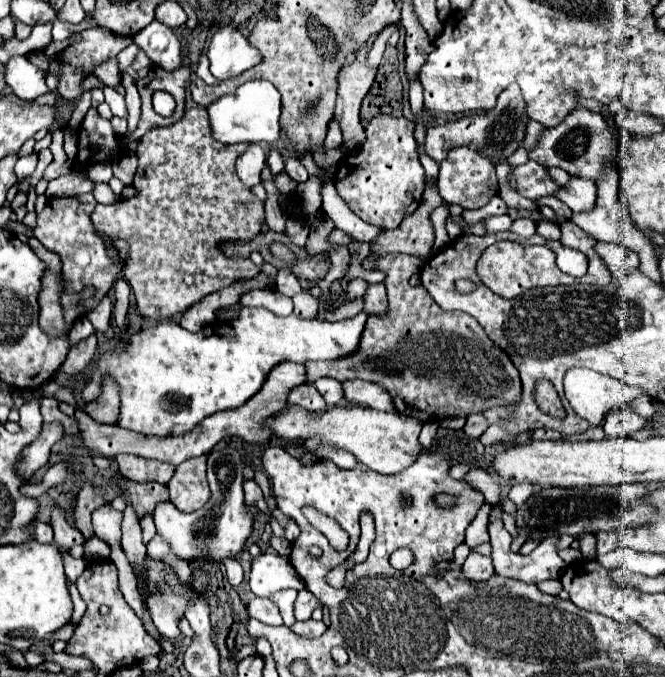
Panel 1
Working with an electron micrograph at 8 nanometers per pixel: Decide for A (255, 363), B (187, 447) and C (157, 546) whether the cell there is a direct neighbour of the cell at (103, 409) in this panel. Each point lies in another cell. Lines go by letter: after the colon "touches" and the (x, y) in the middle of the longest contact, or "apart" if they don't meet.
A: touches (118, 388)
B: touches (95, 419)
C: apart

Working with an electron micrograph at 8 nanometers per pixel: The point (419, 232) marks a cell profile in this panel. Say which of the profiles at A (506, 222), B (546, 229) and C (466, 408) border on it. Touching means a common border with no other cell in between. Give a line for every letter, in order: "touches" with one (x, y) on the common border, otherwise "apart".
A: apart
B: apart
C: touches (397, 252)

